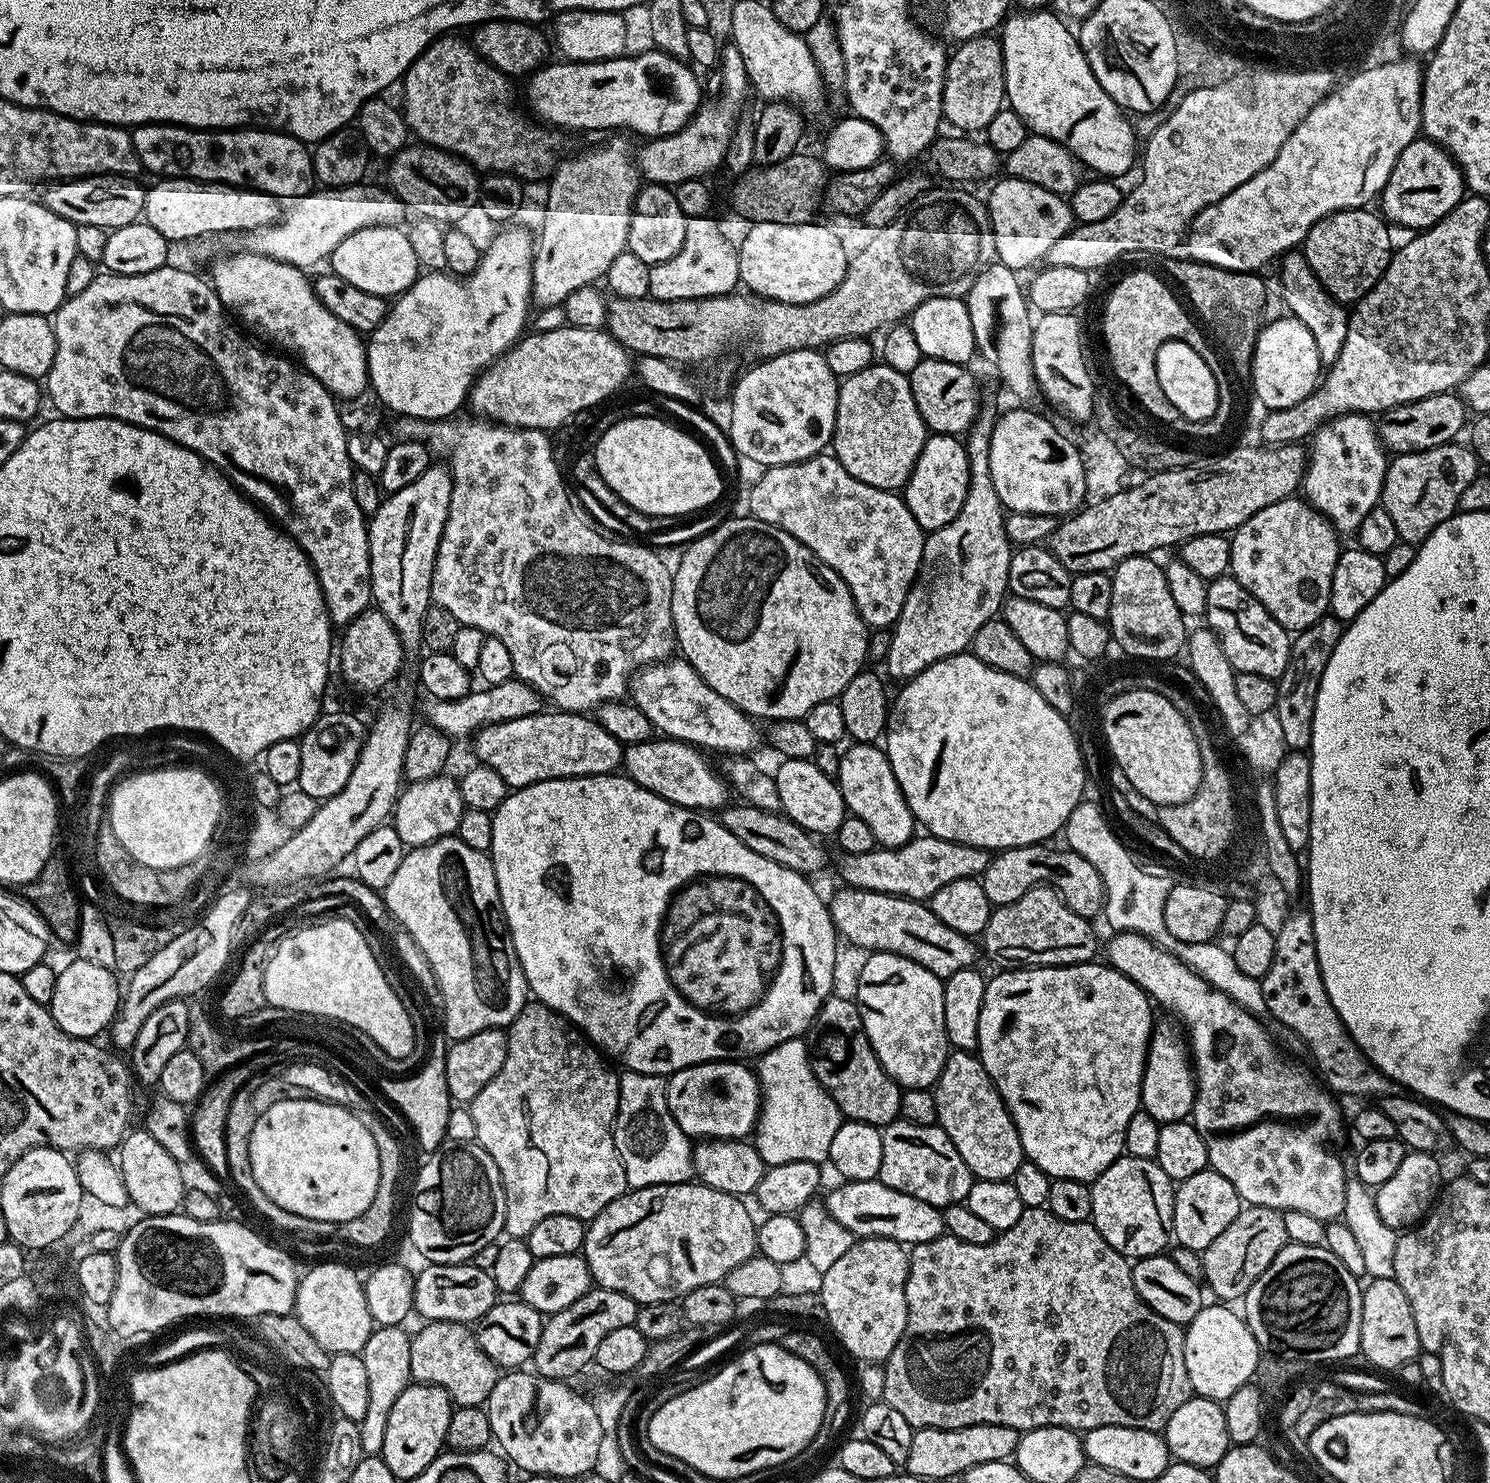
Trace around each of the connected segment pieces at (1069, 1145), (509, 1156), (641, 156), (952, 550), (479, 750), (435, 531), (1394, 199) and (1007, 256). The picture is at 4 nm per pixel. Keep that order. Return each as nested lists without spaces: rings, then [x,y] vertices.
[[[1089,962],[1086,964],[1061,964],[1058,968],[1050,968],[1047,966],[1016,966],[1011,970],[997,971],[997,976],[989,979],[986,983],[986,994],[982,1002],[982,1014],[978,1014],[978,1055],[982,1066],[986,1070],[986,1074],[995,1084],[998,1094],[1004,1100],[1004,1104],[1008,1107],[1008,1113],[1012,1116],[1014,1126],[1020,1135],[1020,1141],[1024,1147],[1024,1155],[1032,1163],[1038,1165],[1049,1178],[1061,1180],[1062,1178],[1070,1178],[1071,1180],[1083,1180],[1091,1182],[1102,1174],[1102,1170],[1106,1170],[1115,1160],[1124,1152],[1124,1135],[1126,1134],[1126,1125],[1130,1123],[1130,1118],[1134,1118],[1136,1112],[1141,1111],[1140,1087],[1142,1086],[1142,1078],[1144,1077],[1144,1063],[1148,1057],[1148,1045],[1152,1042],[1152,1030],[1154,1027],[1154,1019],[1152,1020],[1153,1001],[1148,995],[1140,989],[1137,984],[1130,978],[1122,975],[1117,968],[1113,968],[1104,962]]]
[[[525,1003],[524,1009],[513,1018],[511,1024],[507,1025],[506,1031],[508,1049],[506,1050],[506,1062],[502,1062],[502,1070],[498,1070],[496,1077],[490,1082],[486,1082],[486,1086],[482,1086],[482,1094],[478,1094],[478,1098],[470,1101],[476,1131],[475,1143],[481,1144],[486,1150],[486,1154],[490,1154],[490,1158],[494,1158],[494,1166],[498,1166],[498,1174],[502,1178],[502,1186],[506,1194],[504,1232],[512,1238],[527,1238],[530,1230],[534,1230],[534,1226],[538,1226],[538,1222],[542,1222],[542,1218],[554,1214],[570,1214],[574,1218],[590,1222],[602,1209],[610,1206],[610,1202],[614,1202],[629,1191],[624,1167],[612,1137],[612,1123],[616,1120],[616,1111],[620,1101],[619,1075],[615,1071],[612,1073],[611,1066],[613,1067],[613,1065],[605,1059],[595,1044],[586,1039],[584,1033],[576,1025],[571,1024],[566,1017],[555,1012],[553,1008],[546,1007],[545,1004]]]
[[[731,42],[723,45],[720,54],[718,73],[720,72],[720,100],[713,104],[701,103],[685,128],[679,128],[672,136],[657,136],[649,139],[634,152],[634,163],[643,179],[650,184],[675,186],[687,180],[698,180],[707,177],[723,165],[724,156],[728,153],[728,142],[732,131],[736,129],[744,99],[750,96],[750,85],[746,74],[746,62],[738,54],[738,46]]]
[[[984,406],[972,421],[972,426],[963,441],[968,455],[968,489],[966,498],[962,502],[962,510],[958,510],[956,517],[946,522],[946,526],[942,526],[936,532],[927,533],[920,581],[913,584],[908,592],[906,602],[902,606],[902,614],[891,629],[892,641],[888,647],[886,661],[889,672],[887,675],[889,677],[892,675],[894,679],[900,680],[899,682],[911,680],[934,662],[961,655],[971,645],[974,634],[978,634],[978,629],[994,619],[1001,611],[1006,599],[1010,558],[1014,545],[1009,540],[1004,525],[1006,517],[1004,503],[998,498],[998,490],[994,490],[994,478],[990,474],[990,442],[997,419],[998,412]]]
[[[541,710],[530,714],[526,718],[514,718],[510,722],[498,722],[491,724],[485,728],[481,728],[474,737],[476,743],[476,757],[475,759],[482,764],[488,764],[494,770],[498,770],[498,774],[502,774],[502,778],[508,783],[509,789],[515,790],[517,788],[525,788],[531,784],[537,784],[543,780],[565,780],[571,776],[606,776],[615,773],[621,767],[625,745],[618,742],[618,738],[614,738],[614,734],[610,734],[602,727],[600,721],[588,714],[581,714],[579,712],[566,712],[563,710]]]
[[[433,463],[410,486],[385,495],[368,520],[372,604],[398,630],[409,653],[421,651],[422,618],[432,604],[432,575],[452,497],[452,473]]]
[[[1417,138],[1398,154],[1398,162],[1394,162],[1394,170],[1390,170],[1390,178],[1378,197],[1378,205],[1385,221],[1411,230],[1423,230],[1450,214],[1465,195],[1464,173],[1452,155],[1432,140]]]
[[[997,179],[991,185],[992,193],[986,196],[996,247],[995,259],[1007,268],[1017,270],[1028,268],[1031,264],[1039,265],[1046,250],[1050,250],[1050,246],[1054,246],[1054,242],[1058,242],[1058,238],[1062,238],[1062,234],[1066,234],[1074,226],[1069,201],[1025,180],[1003,179]]]

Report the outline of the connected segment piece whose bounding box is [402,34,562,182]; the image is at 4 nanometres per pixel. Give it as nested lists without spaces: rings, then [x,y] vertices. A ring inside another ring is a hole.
[[[445,34],[433,40],[402,77],[402,111],[409,133],[429,148],[453,152],[484,174],[504,172],[529,182],[535,178],[536,171],[547,173],[555,169],[562,156],[561,133],[533,122],[527,115],[520,116],[516,109],[516,96],[512,93],[513,81],[499,72],[490,61],[483,60],[467,39],[459,40],[456,36],[459,35]]]

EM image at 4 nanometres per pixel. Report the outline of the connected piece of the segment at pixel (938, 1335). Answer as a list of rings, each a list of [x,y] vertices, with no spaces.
[[[1047,1207],[1025,1208],[1022,1218],[1018,1218],[1018,1222],[1014,1222],[1014,1226],[1010,1226],[1010,1230],[999,1233],[995,1240],[986,1242],[982,1246],[974,1246],[970,1242],[962,1242],[958,1238],[947,1234],[934,1238],[930,1242],[911,1245],[908,1254],[906,1306],[908,1307],[908,1317],[906,1318],[904,1337],[898,1342],[898,1346],[894,1346],[894,1350],[888,1355],[888,1359],[884,1364],[886,1386],[884,1387],[882,1400],[883,1403],[894,1406],[894,1410],[900,1411],[902,1418],[906,1418],[906,1422],[910,1422],[910,1426],[914,1430],[918,1428],[954,1430],[955,1428],[965,1428],[966,1426],[993,1424],[994,1426],[1010,1426],[1011,1428],[1016,1428],[1021,1434],[1034,1430],[1035,1428],[1045,1428],[1046,1426],[1058,1426],[1059,1428],[1070,1428],[1073,1430],[1087,1430],[1089,1428],[1097,1428],[1098,1426],[1130,1426],[1131,1428],[1141,1428],[1142,1430],[1154,1432],[1163,1429],[1165,1422],[1170,1418],[1170,1414],[1174,1414],[1174,1410],[1178,1410],[1178,1406],[1182,1406],[1182,1402],[1186,1402],[1193,1395],[1192,1383],[1186,1374],[1186,1358],[1184,1357],[1185,1329],[1179,1324],[1162,1318],[1162,1314],[1150,1310],[1150,1306],[1146,1306],[1146,1302],[1142,1302],[1138,1290],[1134,1290],[1132,1264],[1130,1263],[1129,1257],[1124,1256],[1118,1250],[1114,1250],[1114,1246],[1110,1246],[1106,1243],[1102,1238],[1102,1234],[1098,1234],[1098,1230],[1091,1222],[1087,1220],[1083,1220],[1082,1222],[1062,1222],[1062,1218],[1054,1218],[1054,1214],[1048,1211]]]

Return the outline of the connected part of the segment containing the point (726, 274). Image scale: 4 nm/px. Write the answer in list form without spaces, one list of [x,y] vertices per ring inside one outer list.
[[[711,215],[690,217],[682,250],[661,264],[652,265],[648,296],[654,300],[701,300],[707,296],[727,296],[740,284],[740,258],[734,244],[720,233]]]

